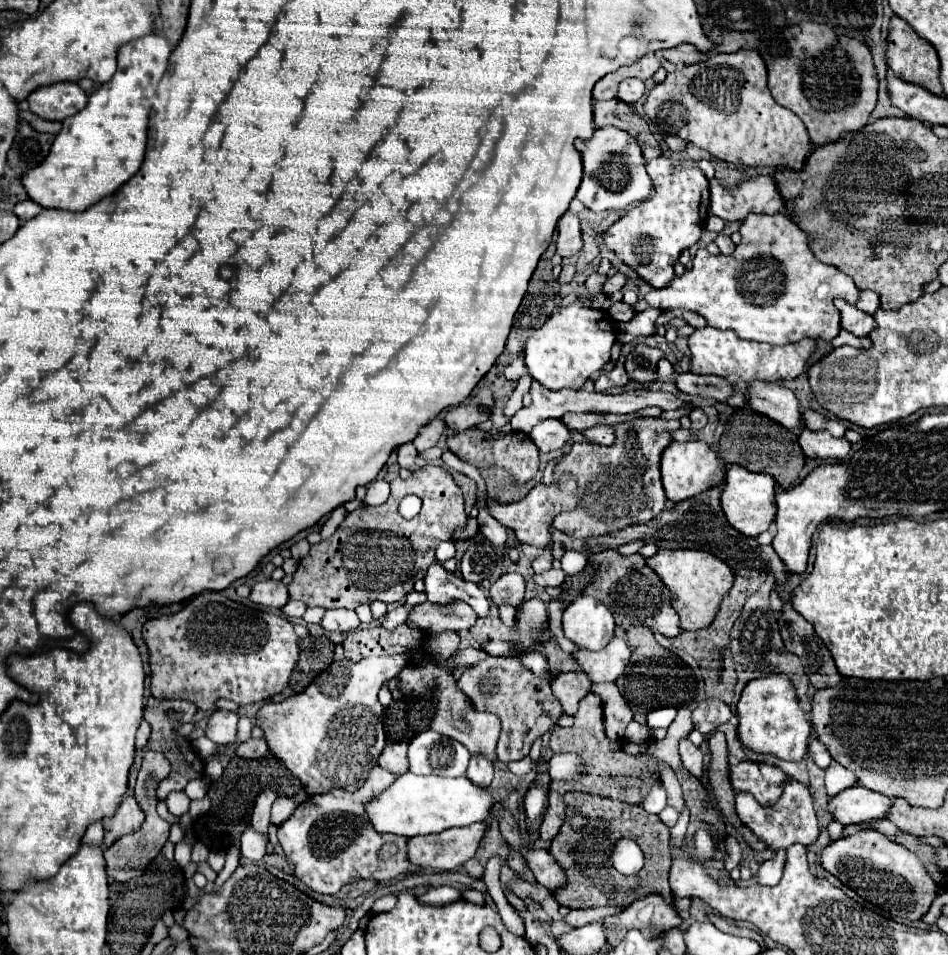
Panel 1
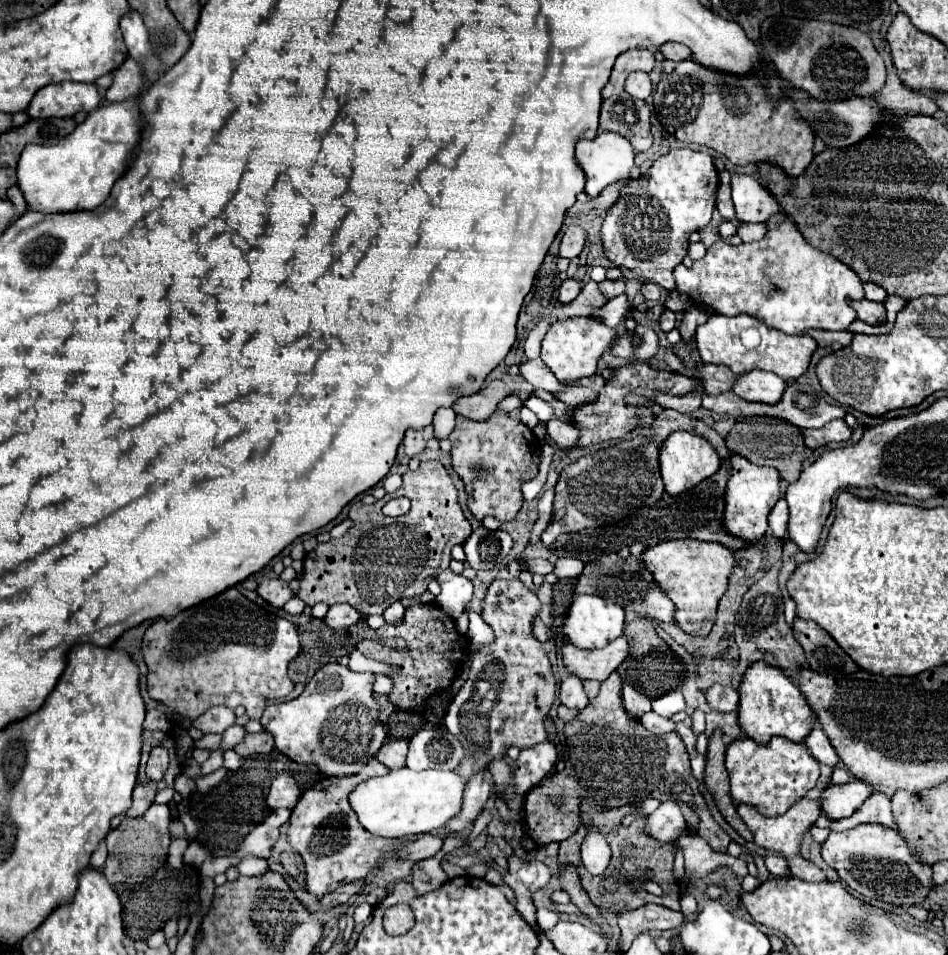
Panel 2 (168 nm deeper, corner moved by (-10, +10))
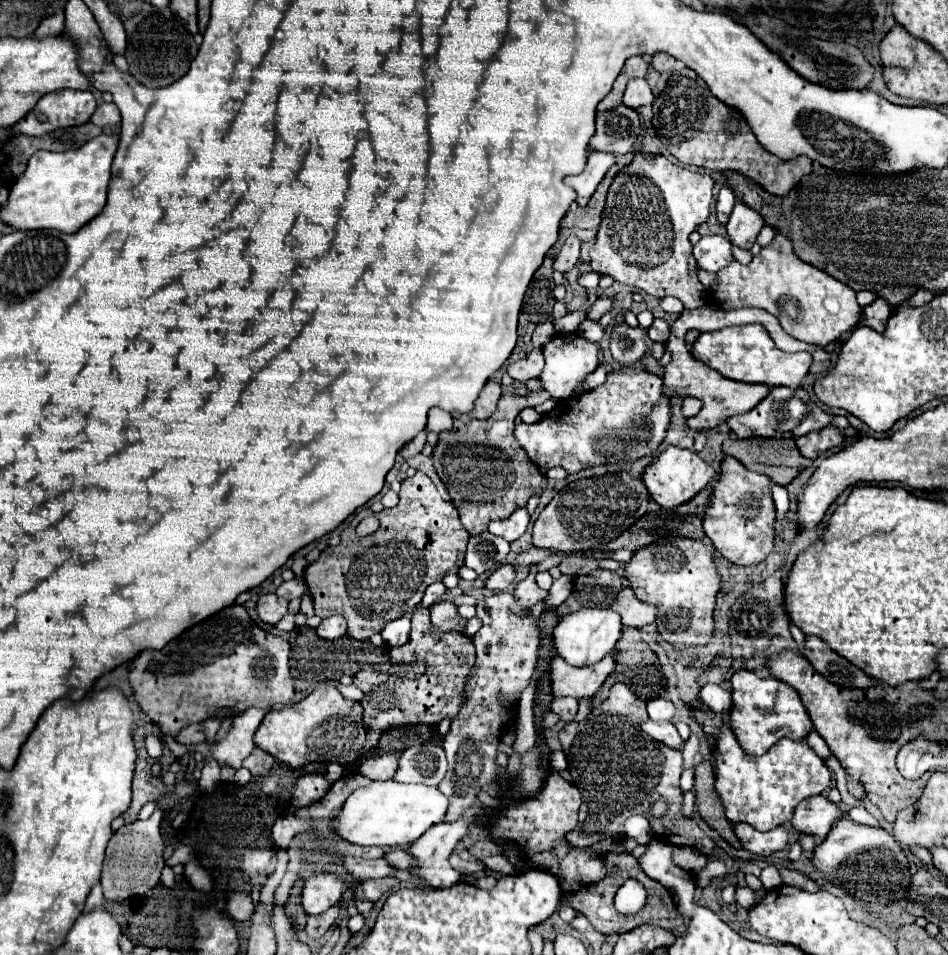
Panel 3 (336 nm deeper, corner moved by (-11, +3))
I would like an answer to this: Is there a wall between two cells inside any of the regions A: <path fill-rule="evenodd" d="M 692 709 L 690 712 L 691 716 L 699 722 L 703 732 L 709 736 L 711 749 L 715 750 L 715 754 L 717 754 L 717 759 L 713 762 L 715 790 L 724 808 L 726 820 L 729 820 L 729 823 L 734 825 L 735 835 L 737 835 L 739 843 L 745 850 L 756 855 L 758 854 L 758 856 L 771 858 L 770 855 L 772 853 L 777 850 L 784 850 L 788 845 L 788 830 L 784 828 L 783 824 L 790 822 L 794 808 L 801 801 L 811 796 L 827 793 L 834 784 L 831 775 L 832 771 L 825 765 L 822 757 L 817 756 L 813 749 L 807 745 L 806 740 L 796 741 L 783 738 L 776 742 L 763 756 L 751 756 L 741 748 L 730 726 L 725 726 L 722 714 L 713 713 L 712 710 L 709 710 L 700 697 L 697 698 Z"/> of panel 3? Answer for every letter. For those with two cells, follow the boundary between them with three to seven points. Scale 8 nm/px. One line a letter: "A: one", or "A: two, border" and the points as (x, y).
A: two, border (734, 825), (740, 822), (749, 823), (761, 831), (782, 825)

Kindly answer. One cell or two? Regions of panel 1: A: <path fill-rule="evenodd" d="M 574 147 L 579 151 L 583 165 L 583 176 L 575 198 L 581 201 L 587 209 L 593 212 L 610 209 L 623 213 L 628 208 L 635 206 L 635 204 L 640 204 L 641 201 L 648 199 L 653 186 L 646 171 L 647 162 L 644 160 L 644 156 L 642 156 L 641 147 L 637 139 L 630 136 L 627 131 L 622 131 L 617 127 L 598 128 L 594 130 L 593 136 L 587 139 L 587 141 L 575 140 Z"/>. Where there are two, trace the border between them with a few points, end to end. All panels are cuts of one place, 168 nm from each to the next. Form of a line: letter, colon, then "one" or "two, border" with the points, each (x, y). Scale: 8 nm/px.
A: one

